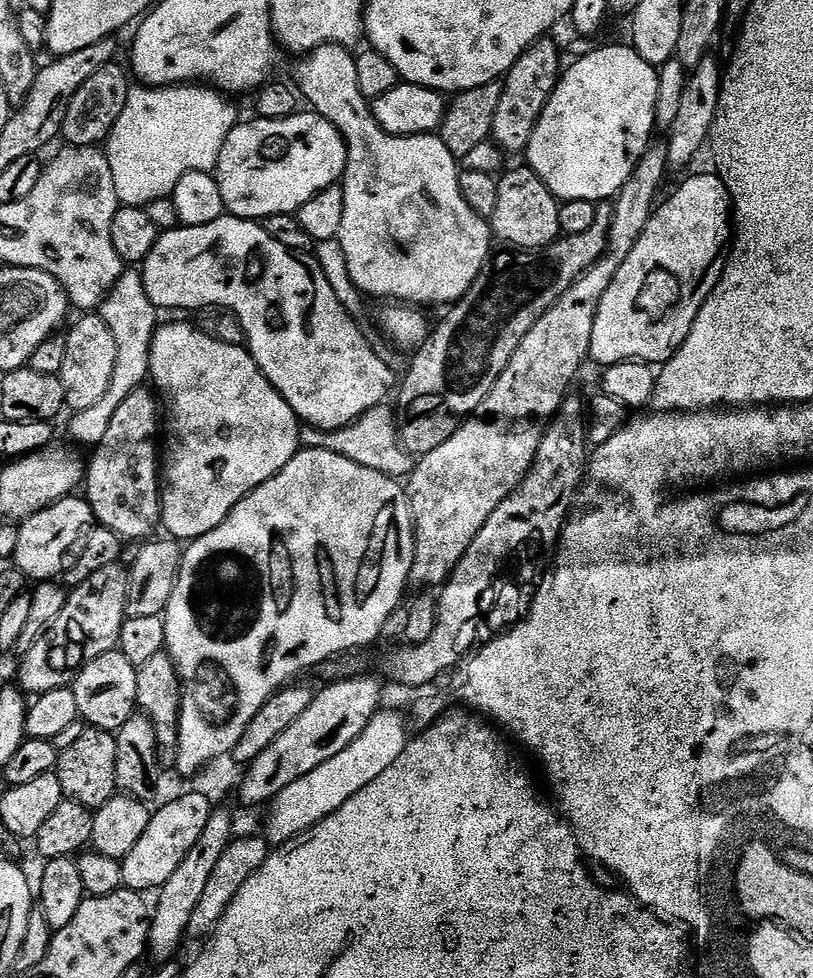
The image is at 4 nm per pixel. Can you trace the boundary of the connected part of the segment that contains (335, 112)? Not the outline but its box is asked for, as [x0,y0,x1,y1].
[295,44,494,306]

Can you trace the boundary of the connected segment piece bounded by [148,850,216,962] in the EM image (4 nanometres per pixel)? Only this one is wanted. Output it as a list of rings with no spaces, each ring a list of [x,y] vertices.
[[[193,850],[182,858],[182,866],[170,874],[170,882],[166,882],[164,887],[159,889],[160,896],[154,900],[154,907],[150,912],[150,923],[148,925],[148,948],[150,956],[156,959],[156,962],[168,962],[173,959],[172,956],[180,948],[180,943],[186,940],[187,927],[190,925],[190,916],[197,909],[198,902],[201,901],[201,895],[205,887],[209,884],[210,874],[215,868],[216,856],[210,852],[200,852]]]

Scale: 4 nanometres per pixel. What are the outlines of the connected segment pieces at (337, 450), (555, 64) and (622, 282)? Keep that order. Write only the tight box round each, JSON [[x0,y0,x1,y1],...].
[[300,406,414,478],[490,38,562,154],[588,174,733,366]]

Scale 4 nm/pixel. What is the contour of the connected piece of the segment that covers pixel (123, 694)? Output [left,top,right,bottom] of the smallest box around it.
[71,650,138,733]

